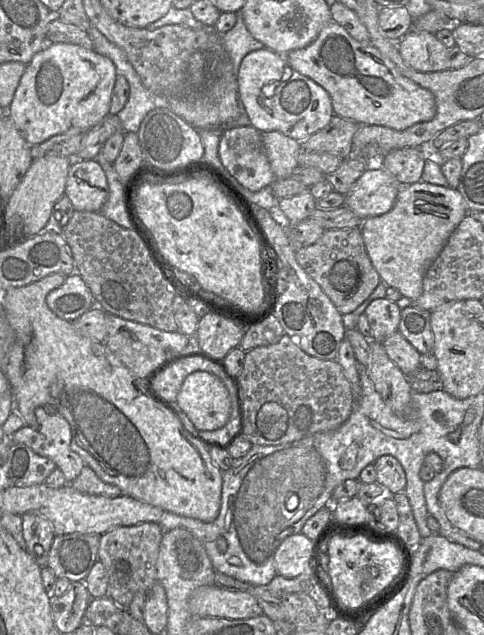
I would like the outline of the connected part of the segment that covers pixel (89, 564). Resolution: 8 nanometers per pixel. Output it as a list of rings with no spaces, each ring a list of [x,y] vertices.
[[[79,533],[56,535],[47,566],[57,578],[68,579],[71,583],[84,581],[98,561],[100,536]]]

